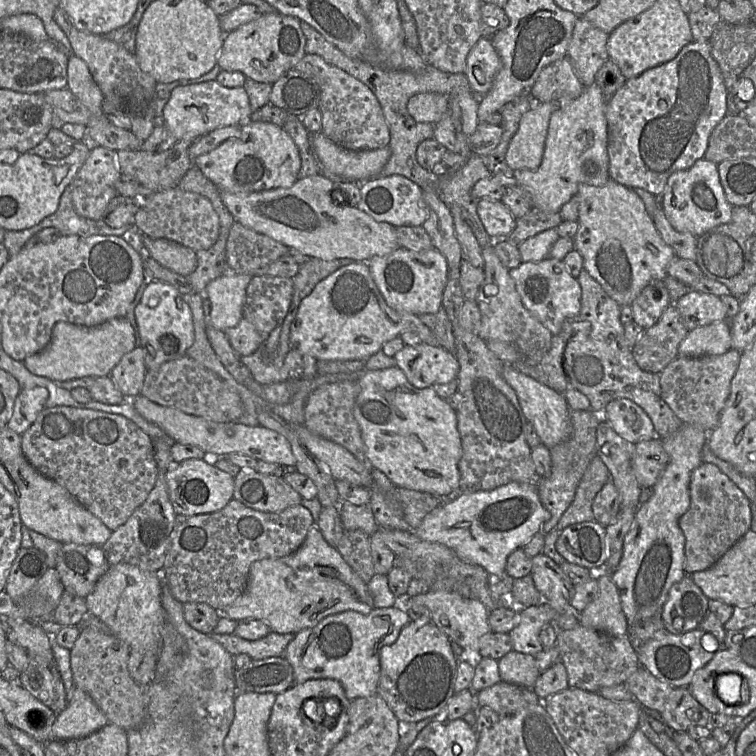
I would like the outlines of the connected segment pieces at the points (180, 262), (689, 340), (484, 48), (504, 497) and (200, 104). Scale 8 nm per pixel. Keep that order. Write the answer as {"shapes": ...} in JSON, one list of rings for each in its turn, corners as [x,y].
{"shapes":[[[[142,235],[142,251],[182,276],[189,276],[197,268],[196,251],[169,239]]],[[[719,320],[688,331],[678,347],[678,356],[722,355],[730,349],[732,349],[730,321]]],[[[480,38],[467,57],[466,76],[473,91],[486,95],[501,66],[500,56],[490,38]]],[[[510,482],[491,491],[470,493],[458,492],[457,496],[427,514],[421,524],[413,531],[423,541],[442,544],[465,562],[483,567],[493,579],[506,575],[508,556],[540,532],[543,523],[550,519],[549,511],[542,505],[536,482]]],[[[212,80],[174,88],[164,107],[161,122],[177,140],[198,139],[219,127],[242,126],[251,114],[250,101],[244,86],[228,88]]]]}

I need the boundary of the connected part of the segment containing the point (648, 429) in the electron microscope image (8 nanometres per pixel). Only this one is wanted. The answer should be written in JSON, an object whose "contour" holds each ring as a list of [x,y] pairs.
{"contour":[[[629,399],[610,401],[605,406],[602,416],[619,436],[631,443],[637,444],[657,437],[649,416]]]}

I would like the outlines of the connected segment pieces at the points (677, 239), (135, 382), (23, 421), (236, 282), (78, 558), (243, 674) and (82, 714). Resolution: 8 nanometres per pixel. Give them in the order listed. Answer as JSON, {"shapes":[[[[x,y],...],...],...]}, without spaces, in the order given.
{"shapes":[[[[658,206],[654,210],[652,221],[661,239],[674,251],[675,256],[695,262],[695,236],[691,235],[690,233],[681,233],[674,230],[668,222],[661,206]]],[[[138,346],[122,356],[109,376],[125,399],[132,399],[140,395],[146,371],[144,349]]],[[[45,387],[20,389],[6,427],[19,435],[23,434],[45,408],[47,398],[48,391]]],[[[226,273],[213,279],[205,292],[211,303],[211,324],[224,331],[235,327],[243,318],[246,290],[253,276]]],[[[64,543],[54,568],[65,591],[85,598],[109,566],[102,547]]],[[[283,656],[252,660],[246,667],[235,669],[236,697],[243,693],[274,693],[287,691],[295,685],[294,671]]],[[[74,686],[72,698],[57,716],[51,728],[51,740],[86,737],[108,724],[104,713],[92,698]]]]}

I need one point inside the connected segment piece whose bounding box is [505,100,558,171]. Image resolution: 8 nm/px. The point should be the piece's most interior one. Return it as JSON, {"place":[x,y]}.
{"place":[526,149]}

